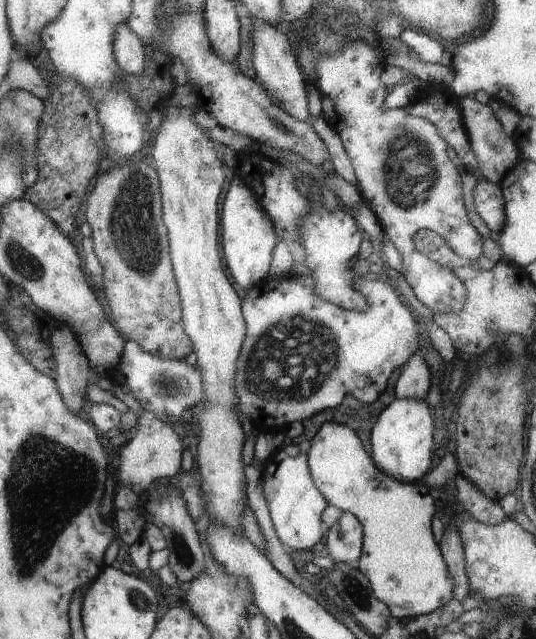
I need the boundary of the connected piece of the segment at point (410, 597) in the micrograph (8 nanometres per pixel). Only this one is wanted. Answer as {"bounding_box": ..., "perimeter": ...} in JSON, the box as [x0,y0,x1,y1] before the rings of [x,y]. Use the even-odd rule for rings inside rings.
{"bounding_box":[305,423,453,619],"perimeter":[[[324,423],[315,436],[305,445],[308,468],[313,483],[328,501],[343,512],[357,516],[361,522],[364,540],[363,553],[358,562],[359,571],[370,581],[372,595],[390,609],[397,619],[416,618],[428,614],[453,599],[452,581],[448,576],[441,551],[433,543],[431,520],[434,504],[429,495],[430,488],[422,481],[405,483],[383,473],[372,457],[365,453],[357,433],[339,423]]]}

